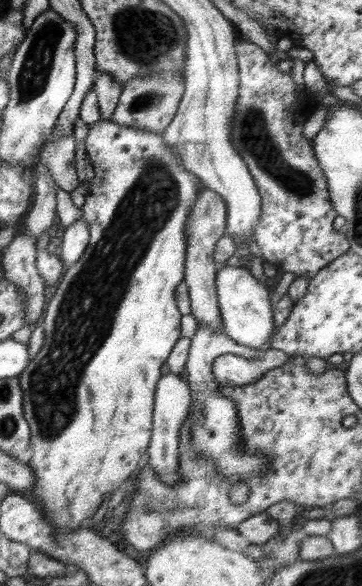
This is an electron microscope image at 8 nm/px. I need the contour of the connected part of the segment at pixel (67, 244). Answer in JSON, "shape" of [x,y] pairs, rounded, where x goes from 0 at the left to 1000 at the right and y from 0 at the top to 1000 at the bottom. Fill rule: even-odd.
{"shape":[[[218,374],[202,384],[177,389],[177,396],[166,401],[157,432],[177,459],[218,445],[246,411],[246,391],[240,391],[235,374]]]}

